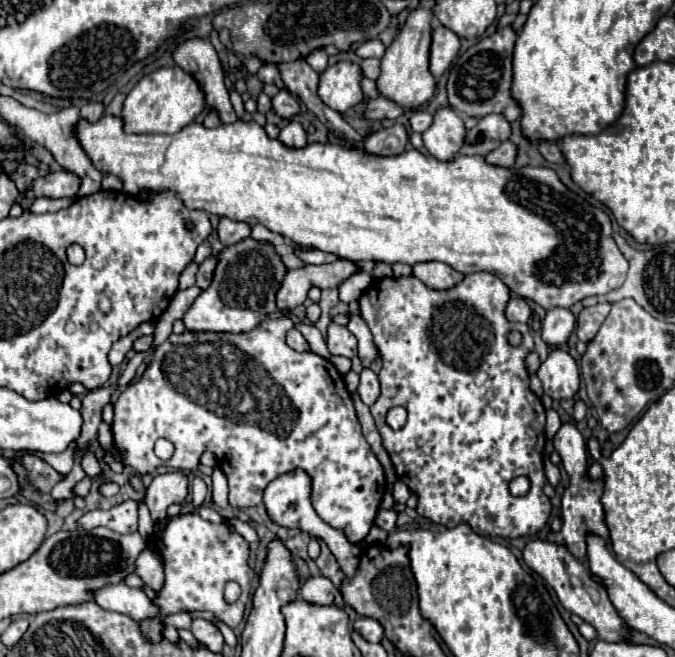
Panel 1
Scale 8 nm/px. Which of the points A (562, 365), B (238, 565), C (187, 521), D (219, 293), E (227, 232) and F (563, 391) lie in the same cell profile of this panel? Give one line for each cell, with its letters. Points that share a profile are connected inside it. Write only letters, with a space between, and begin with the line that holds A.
A F
B C
D
E

